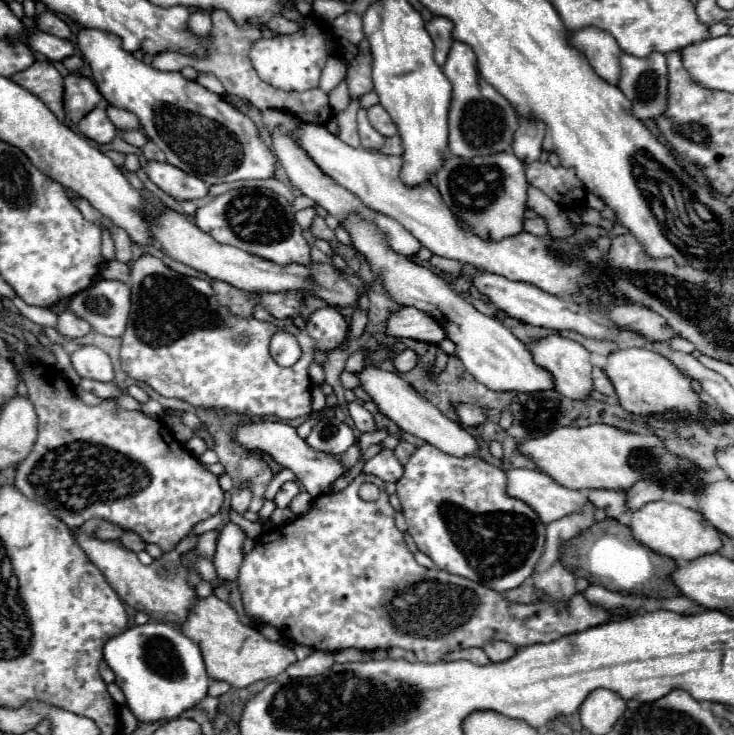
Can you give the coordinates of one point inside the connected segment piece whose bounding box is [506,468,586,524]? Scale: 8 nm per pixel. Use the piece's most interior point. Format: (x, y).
(549, 500)

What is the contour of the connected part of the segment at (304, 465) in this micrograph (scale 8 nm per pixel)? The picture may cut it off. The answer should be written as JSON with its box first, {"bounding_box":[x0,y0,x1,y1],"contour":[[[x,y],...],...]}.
{"bounding_box":[236,422,346,496],"contour":[[[256,422],[256,424],[240,424],[236,428],[236,442],[240,442],[244,448],[248,450],[260,450],[264,454],[270,454],[280,466],[292,470],[298,478],[300,484],[304,486],[304,490],[310,496],[320,496],[324,492],[328,492],[330,484],[342,476],[346,470],[342,466],[342,462],[338,460],[338,456],[334,454],[326,454],[326,452],[318,452],[312,446],[306,444],[306,440],[302,440],[296,434],[296,428],[288,426],[286,422]]]}

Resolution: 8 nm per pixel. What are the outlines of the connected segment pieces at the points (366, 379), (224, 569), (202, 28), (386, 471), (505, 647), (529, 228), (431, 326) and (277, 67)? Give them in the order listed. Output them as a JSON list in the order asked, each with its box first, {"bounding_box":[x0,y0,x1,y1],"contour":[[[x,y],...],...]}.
[{"bounding_box":[356,364,478,456],"contour":[[[366,364],[360,372],[356,372],[362,390],[370,396],[370,400],[380,408],[384,416],[388,416],[392,422],[398,424],[400,430],[410,432],[428,444],[444,450],[446,454],[456,454],[456,456],[478,456],[478,442],[474,436],[470,436],[464,428],[460,428],[456,422],[448,420],[436,406],[432,406],[424,396],[420,396],[406,380],[402,380],[394,372],[386,372],[380,366]]]},{"bounding_box":[212,524,246,582],"contour":[[[234,524],[224,526],[224,530],[218,538],[216,554],[212,558],[216,574],[222,582],[238,580],[238,568],[240,568],[240,562],[244,558],[244,552],[242,552],[244,538],[246,536],[238,526],[234,526]]]},{"bounding_box":[186,10,212,38],"contour":[[[196,10],[196,12],[190,16],[186,28],[188,28],[194,36],[204,38],[204,36],[210,32],[210,28],[212,28],[210,14],[208,14],[208,12],[202,12],[202,10]]]},{"bounding_box":[362,448,404,482],"contour":[[[384,448],[382,452],[378,452],[374,458],[370,458],[364,466],[362,472],[368,472],[368,474],[374,474],[378,476],[380,480],[384,482],[398,482],[404,474],[404,466],[398,462],[398,458],[394,456],[392,450]]]},{"bounding_box":[482,640,516,662],"contour":[[[492,640],[492,642],[486,642],[482,646],[482,650],[488,654],[488,658],[492,662],[504,662],[508,658],[512,658],[512,654],[516,654],[516,646],[512,646],[510,642],[504,642],[504,640]]]},{"bounding_box":[522,218,548,236],"contour":[[[544,218],[526,220],[526,222],[522,224],[522,230],[524,230],[524,232],[530,232],[530,234],[536,234],[536,236],[546,236],[546,234],[548,234],[546,220],[544,220]]]},{"bounding_box":[386,308,446,344],"contour":[[[400,308],[386,320],[386,334],[392,338],[412,338],[438,344],[446,338],[444,328],[416,308]]]},{"bounding_box":[250,20,328,92],"contour":[[[308,20],[302,26],[300,34],[292,34],[292,36],[278,34],[276,38],[262,38],[250,50],[250,62],[258,72],[258,76],[270,86],[280,90],[304,92],[304,90],[318,88],[320,72],[326,60],[328,60],[328,50],[324,42],[324,28],[316,20]]]}]

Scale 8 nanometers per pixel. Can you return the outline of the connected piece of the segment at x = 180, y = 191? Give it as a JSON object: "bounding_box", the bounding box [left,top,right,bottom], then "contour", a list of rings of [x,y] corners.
{"bounding_box":[144,160,208,200],"contour":[[[150,160],[146,162],[144,170],[160,190],[164,190],[176,200],[194,200],[204,198],[208,194],[208,186],[200,178],[186,174],[168,162]]]}

